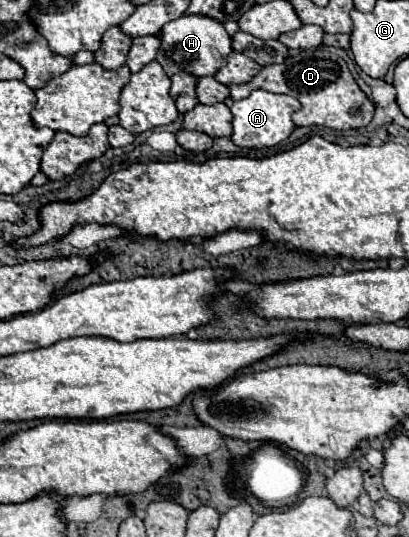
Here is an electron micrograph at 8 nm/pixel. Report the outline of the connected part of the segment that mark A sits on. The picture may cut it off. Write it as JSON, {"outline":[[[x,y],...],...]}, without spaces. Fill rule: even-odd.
{"outline":[[[256,89],[246,99],[240,99],[230,107],[232,127],[234,127],[230,139],[238,147],[252,147],[252,149],[274,147],[294,131],[292,113],[298,109],[300,109],[300,103],[290,95],[278,95],[264,89]]]}

